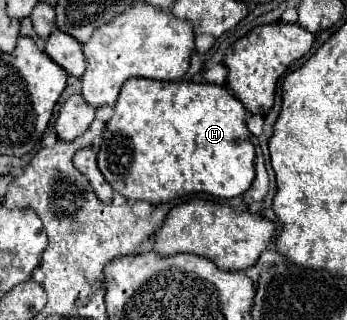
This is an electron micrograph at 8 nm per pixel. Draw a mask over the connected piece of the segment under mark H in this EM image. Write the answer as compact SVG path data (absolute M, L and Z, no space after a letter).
M130 78L123 84L118 102L114 104L114 116L104 128L98 168L108 184L128 200L162 204L194 192L206 192L218 198L240 196L254 180L254 144L246 116L244 104L226 86L190 80L162 82Z

